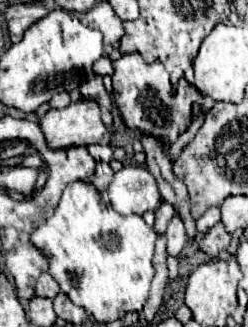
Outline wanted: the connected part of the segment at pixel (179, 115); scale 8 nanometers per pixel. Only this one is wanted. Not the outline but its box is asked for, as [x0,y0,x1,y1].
[113,53,203,151]

